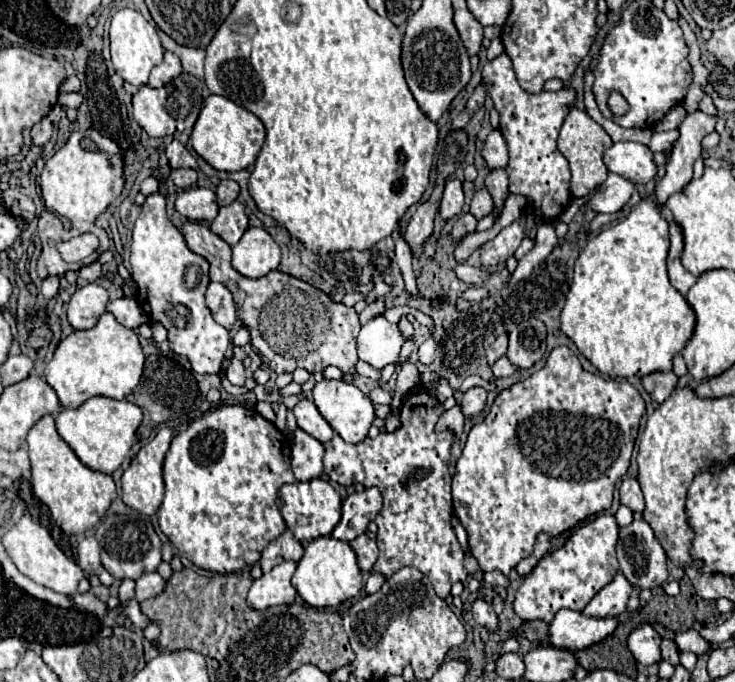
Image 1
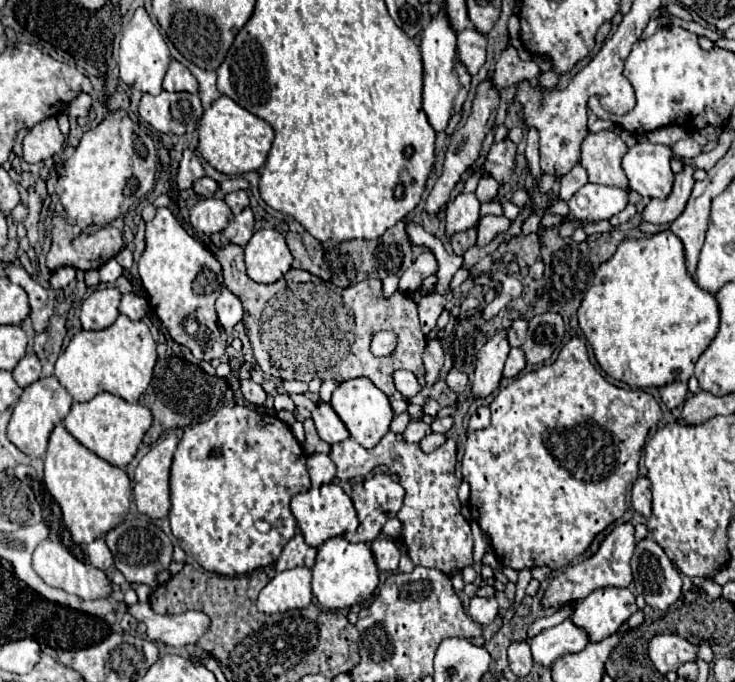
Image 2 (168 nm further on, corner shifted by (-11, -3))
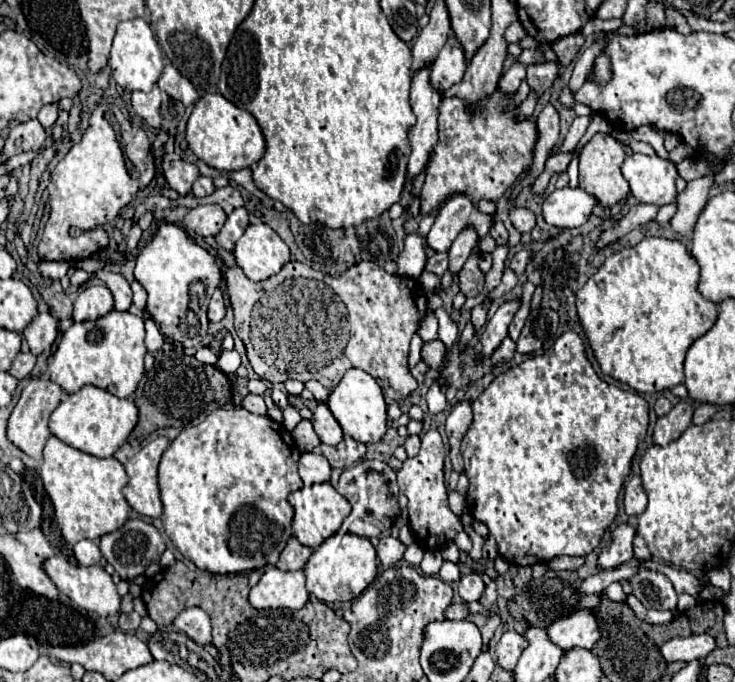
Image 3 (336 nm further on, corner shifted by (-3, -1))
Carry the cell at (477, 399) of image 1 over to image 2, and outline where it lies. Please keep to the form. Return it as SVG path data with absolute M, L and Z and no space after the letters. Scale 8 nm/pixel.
M497 333L485 347L479 351L479 361L473 375L471 397L483 399L491 395L501 383L501 371L509 353L509 343L505 333Z

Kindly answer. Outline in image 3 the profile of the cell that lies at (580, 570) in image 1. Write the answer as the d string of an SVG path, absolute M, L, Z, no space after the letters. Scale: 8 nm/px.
M629 523L619 525L613 531L613 541L609 547L605 547L599 555L599 567L601 569L613 569L623 563L627 563L633 557L633 537L635 529Z

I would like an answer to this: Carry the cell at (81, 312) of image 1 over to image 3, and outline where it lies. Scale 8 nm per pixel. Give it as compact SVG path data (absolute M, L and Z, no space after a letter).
M91 285L81 289L75 299L75 321L95 321L113 311L113 295L107 285Z

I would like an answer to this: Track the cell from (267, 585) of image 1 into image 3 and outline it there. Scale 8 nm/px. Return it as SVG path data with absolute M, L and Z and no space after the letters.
M275 565L263 569L263 577L251 587L249 603L255 609L291 609L297 611L309 601L303 571L279 571Z

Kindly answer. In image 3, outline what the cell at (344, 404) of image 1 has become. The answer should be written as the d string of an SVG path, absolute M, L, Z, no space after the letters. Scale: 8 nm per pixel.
M351 369L343 375L341 383L331 391L327 407L339 421L341 429L355 441L379 443L387 431L387 405L383 399L383 391L377 381L361 369Z

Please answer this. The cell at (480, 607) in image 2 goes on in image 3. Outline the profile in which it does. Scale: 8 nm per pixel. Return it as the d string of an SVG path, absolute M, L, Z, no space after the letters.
M471 571L459 579L459 595L463 601L477 601L483 595L485 583L479 573Z

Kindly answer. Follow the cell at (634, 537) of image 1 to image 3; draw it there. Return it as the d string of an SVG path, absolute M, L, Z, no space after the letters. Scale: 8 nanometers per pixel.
M641 569L635 577L631 577L633 595L651 609L675 609L677 607L677 591L671 581L657 571Z

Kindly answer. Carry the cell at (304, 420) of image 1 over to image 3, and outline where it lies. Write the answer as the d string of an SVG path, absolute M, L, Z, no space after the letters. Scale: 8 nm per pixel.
M319 403L317 409L313 411L313 419L311 419L313 427L315 427L315 433L319 435L321 443L327 443L327 445L337 445L341 439L343 439L343 431L337 423L337 419L333 417L333 413L329 411L327 405Z

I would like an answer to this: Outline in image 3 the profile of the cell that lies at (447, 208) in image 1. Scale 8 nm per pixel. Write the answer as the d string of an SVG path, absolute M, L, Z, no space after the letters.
M455 195L441 207L439 215L435 217L435 223L427 235L427 245L433 251L445 253L467 225L473 225L479 237L485 237L493 227L493 215L477 211L467 197Z

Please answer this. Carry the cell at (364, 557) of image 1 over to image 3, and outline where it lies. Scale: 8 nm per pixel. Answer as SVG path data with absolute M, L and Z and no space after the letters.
M387 535L387 537L381 537L377 541L375 549L377 549L377 557L379 557L381 565L383 567L393 567L403 559L403 553L405 553L407 547L397 537Z

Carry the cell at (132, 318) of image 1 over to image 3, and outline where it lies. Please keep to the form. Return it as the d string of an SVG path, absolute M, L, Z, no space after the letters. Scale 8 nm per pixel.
M105 273L103 275L103 283L111 289L113 297L115 297L115 309L117 311L127 311L131 307L131 287L127 283L127 279L121 273Z

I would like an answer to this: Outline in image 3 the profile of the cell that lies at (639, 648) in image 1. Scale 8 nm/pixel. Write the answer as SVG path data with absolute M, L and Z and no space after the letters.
M691 635L675 637L663 645L663 657L667 663L673 661L701 661L715 649L715 639L711 635Z

